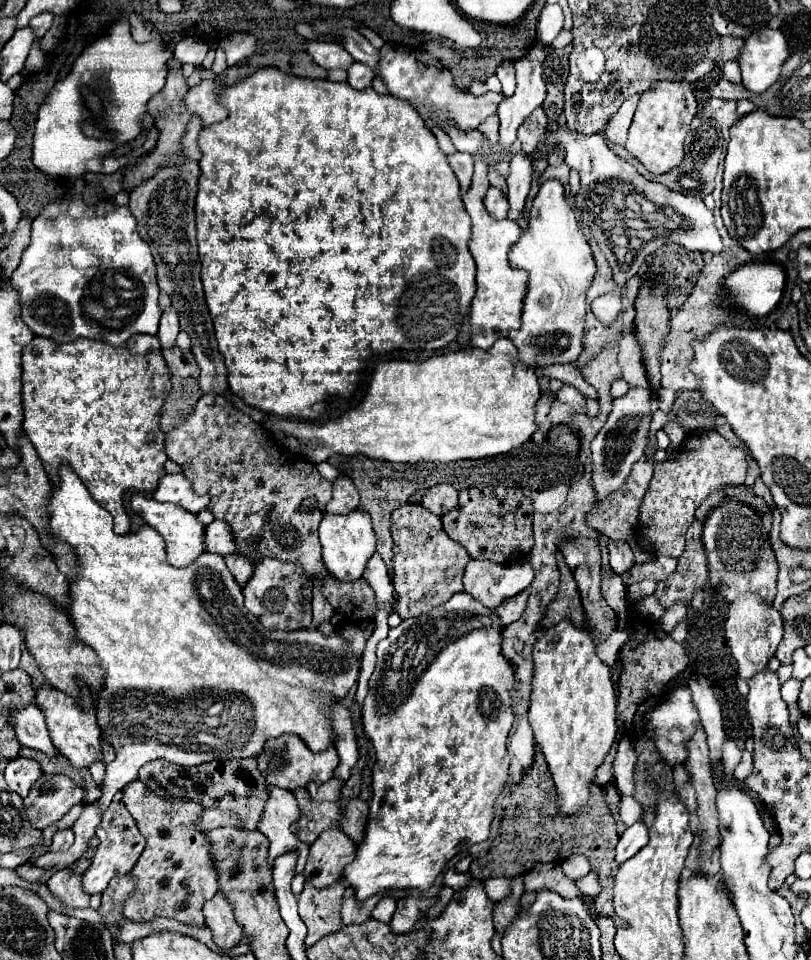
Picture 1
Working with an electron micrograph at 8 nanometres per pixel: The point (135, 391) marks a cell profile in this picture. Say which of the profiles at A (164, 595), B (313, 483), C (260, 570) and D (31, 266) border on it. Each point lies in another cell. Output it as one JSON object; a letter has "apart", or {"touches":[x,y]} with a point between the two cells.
{"A":{"touches":[91,496]},"B":{"touches":[165,447]},"C":"apart","D":{"touches":[95,339]}}

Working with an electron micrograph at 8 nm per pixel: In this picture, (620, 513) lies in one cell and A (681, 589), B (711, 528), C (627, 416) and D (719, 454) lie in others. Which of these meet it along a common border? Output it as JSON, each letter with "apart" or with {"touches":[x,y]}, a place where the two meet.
{"A":"apart","B":"apart","C":{"touches":[624,480]},"D":{"touches":[642,499]}}

